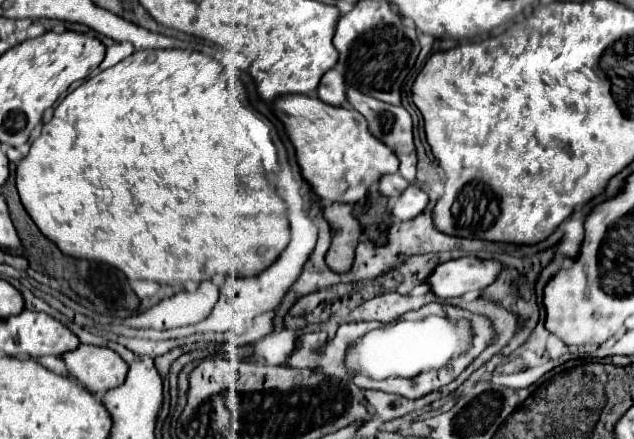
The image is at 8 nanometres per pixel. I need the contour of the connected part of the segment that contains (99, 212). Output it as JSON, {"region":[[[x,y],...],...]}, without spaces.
{"region":[[[154,49],[154,51],[134,51],[130,57],[126,57],[124,61],[116,63],[114,67],[98,73],[96,77],[88,79],[86,83],[82,83],[78,89],[74,89],[70,95],[66,95],[60,105],[54,109],[54,117],[50,123],[46,123],[42,127],[42,133],[40,137],[30,145],[30,153],[26,157],[22,157],[22,161],[18,163],[16,167],[16,187],[18,187],[18,193],[20,193],[20,201],[26,209],[26,213],[30,215],[30,219],[36,223],[36,227],[42,231],[44,237],[48,237],[64,255],[68,257],[74,257],[74,259],[86,259],[86,261],[98,261],[98,263],[106,263],[106,265],[112,265],[116,269],[120,269],[128,279],[150,279],[150,281],[156,281],[156,283],[172,283],[172,281],[206,281],[206,279],[212,279],[214,275],[238,275],[238,277],[254,277],[258,273],[262,273],[266,267],[270,267],[278,255],[282,253],[282,249],[288,245],[290,241],[290,222],[288,206],[280,199],[280,195],[276,193],[276,187],[272,187],[266,179],[266,173],[264,173],[264,167],[262,167],[262,161],[260,161],[260,153],[256,151],[254,143],[248,139],[248,133],[246,133],[246,127],[240,125],[236,121],[236,117],[230,113],[228,109],[228,89],[226,89],[226,73],[224,73],[224,67],[218,63],[221,60],[221,50],[218,51],[217,58],[206,57],[198,51],[184,51],[184,49]]]}

